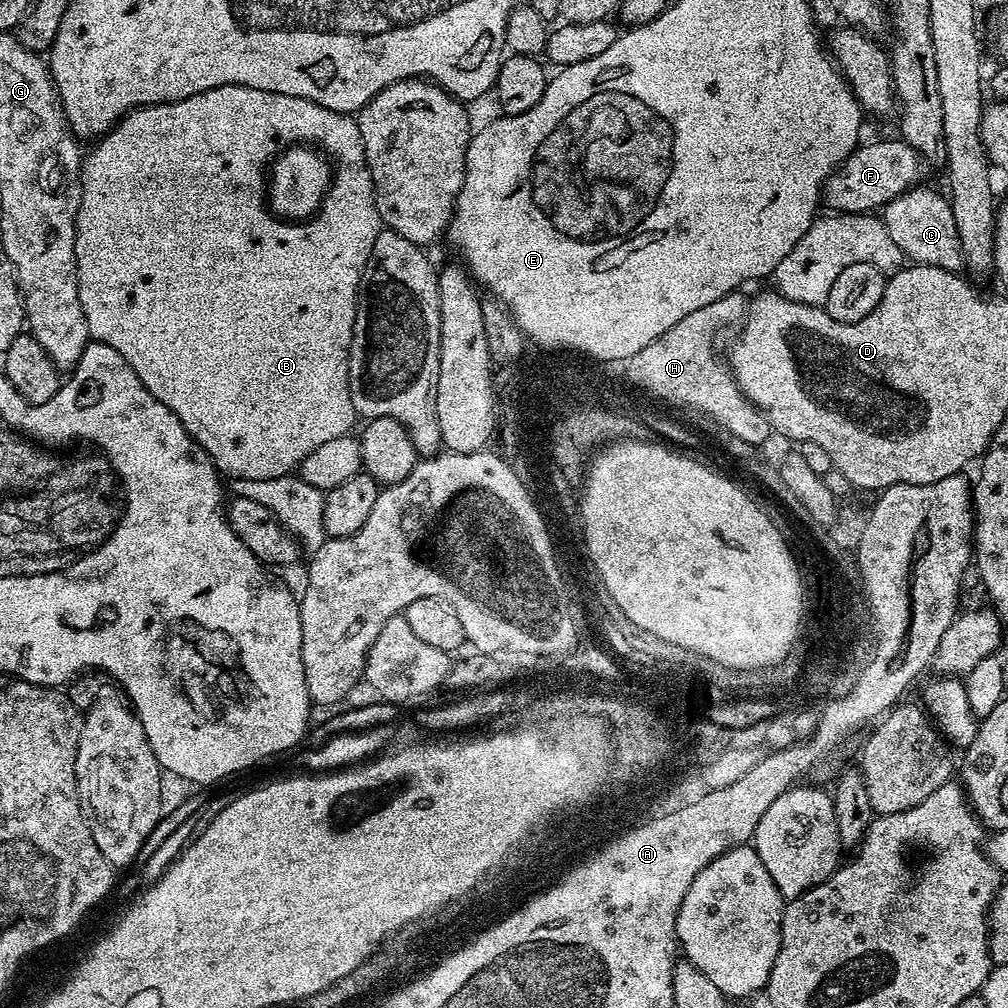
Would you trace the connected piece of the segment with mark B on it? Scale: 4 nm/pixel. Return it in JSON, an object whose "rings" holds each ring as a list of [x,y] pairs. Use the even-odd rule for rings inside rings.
{"rings":[[[227,84],[226,86],[218,86],[214,90],[206,90],[202,94],[194,94],[190,98],[182,98],[178,102],[146,104],[133,108],[125,116],[121,116],[118,123],[93,144],[96,145],[89,152],[87,149],[80,166],[82,198],[76,215],[76,255],[79,259],[80,298],[89,337],[101,340],[106,346],[113,346],[114,350],[118,350],[118,354],[122,354],[122,358],[126,358],[130,362],[134,374],[138,374],[143,379],[146,390],[150,390],[154,394],[154,398],[158,398],[158,402],[162,402],[162,406],[175,411],[178,422],[184,423],[184,428],[187,432],[192,433],[200,447],[214,450],[217,469],[225,477],[276,480],[283,476],[291,476],[299,469],[301,462],[309,454],[318,450],[318,446],[323,446],[325,442],[331,442],[333,438],[349,435],[353,431],[352,427],[358,423],[354,402],[350,398],[350,382],[348,381],[348,359],[350,358],[350,346],[354,334],[356,302],[360,295],[360,282],[364,279],[364,267],[368,264],[374,246],[374,238],[378,238],[378,234],[382,231],[382,221],[376,205],[376,191],[372,185],[372,175],[366,162],[364,143],[362,142],[362,134],[356,125],[356,116],[347,112],[326,110],[326,106],[318,106],[318,102],[310,102],[306,98],[298,98],[290,94],[274,94],[270,90],[254,90],[250,86]],[[288,140],[320,140],[320,144],[328,144],[328,148],[332,148],[332,152],[336,152],[336,156],[340,156],[340,184],[336,184],[336,192],[332,192],[332,200],[328,200],[328,207],[323,210],[321,216],[311,220],[305,227],[277,223],[275,220],[269,219],[264,208],[259,206],[262,189],[257,174],[258,168],[263,166],[264,162],[268,160],[268,156],[272,156],[272,152],[276,152],[276,148],[280,148],[280,144],[288,144]]]}

